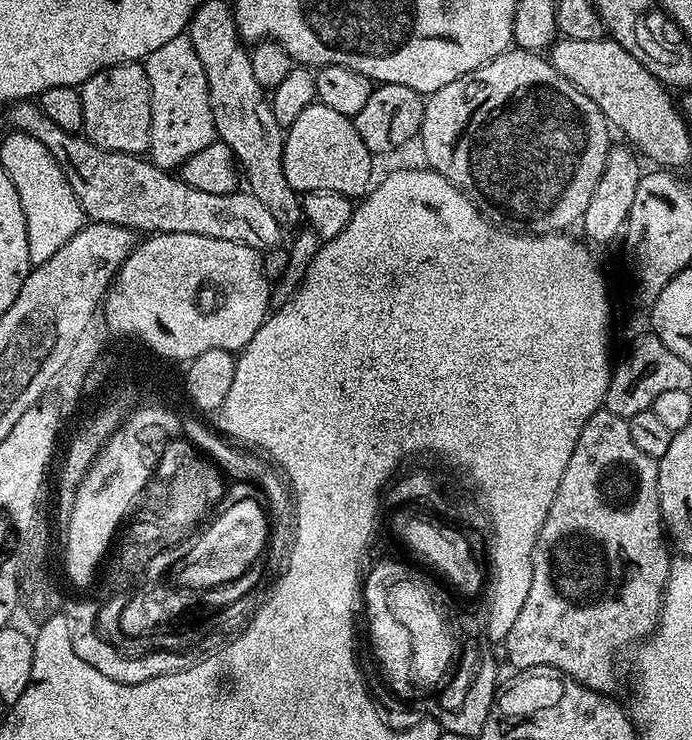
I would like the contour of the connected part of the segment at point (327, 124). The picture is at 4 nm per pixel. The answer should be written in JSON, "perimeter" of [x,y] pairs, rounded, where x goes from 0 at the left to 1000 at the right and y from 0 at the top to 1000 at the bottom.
{"perimeter":[[[454,139],[442,143],[431,161],[410,180],[410,207],[402,219],[408,242],[423,261],[483,257],[504,268],[520,268],[533,258],[536,216],[540,207],[523,192],[510,158],[477,149],[477,143]]]}

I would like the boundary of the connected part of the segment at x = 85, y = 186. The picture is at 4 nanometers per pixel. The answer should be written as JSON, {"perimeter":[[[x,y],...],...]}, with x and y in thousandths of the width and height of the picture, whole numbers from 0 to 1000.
{"perimeter":[[[25,135],[13,139],[9,150],[12,150],[12,162],[17,166],[16,172],[22,177],[36,178],[55,186],[55,192],[61,192],[61,197],[66,197],[66,203],[72,203],[72,208],[95,235],[95,241],[118,278],[121,291],[129,299],[189,308],[198,316],[224,316],[227,314],[292,316],[298,322],[315,322],[327,327],[348,330],[351,335],[367,335],[377,343],[386,341],[389,335],[406,334],[408,305],[396,295],[396,289],[390,289],[390,284],[384,278],[379,278],[379,273],[373,273],[373,268],[367,268],[364,259],[342,257],[332,262],[296,262],[293,257],[280,257],[280,251],[269,251],[266,243],[247,231],[230,227],[207,209],[189,205],[160,205],[152,200],[143,200],[120,181],[97,178],[90,176],[90,170],[78,170],[78,165],[72,165],[72,159],[66,159],[56,139],[46,135]]]}

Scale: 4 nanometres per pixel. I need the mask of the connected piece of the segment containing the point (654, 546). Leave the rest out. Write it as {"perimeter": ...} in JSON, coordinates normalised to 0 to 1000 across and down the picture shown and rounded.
{"perimeter":[[[877,554],[858,558],[847,570],[847,576],[841,576],[835,603],[829,603],[829,614],[824,614],[824,624],[818,624],[818,641],[812,641],[806,668],[801,668],[795,695],[789,695],[789,705],[783,705],[783,716],[777,722],[777,732],[772,738],[769,750],[766,803],[760,803],[760,815],[754,818],[743,846],[737,846],[737,857],[725,868],[725,876],[734,885],[736,895],[746,901],[746,905],[795,900],[861,935],[877,936],[884,932],[879,930],[890,924],[890,891],[895,889],[902,870],[923,872],[941,859],[942,853],[954,842],[954,822],[960,816],[960,793],[973,758],[973,753],[965,751],[965,741],[968,742],[968,735],[962,728],[960,704],[954,701],[954,680],[951,678],[951,622],[921,604],[903,564],[882,559]]]}

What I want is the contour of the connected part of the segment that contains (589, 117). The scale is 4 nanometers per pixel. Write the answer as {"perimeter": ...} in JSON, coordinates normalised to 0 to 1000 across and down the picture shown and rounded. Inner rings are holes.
{"perimeter":[[[749,64],[727,70],[724,76],[715,76],[712,81],[705,81],[697,89],[691,89],[691,95],[679,95],[679,100],[668,100],[668,105],[650,111],[650,116],[639,116],[639,122],[623,126],[613,138],[607,172],[607,185],[611,200],[616,201],[617,226],[639,235],[639,241],[649,243],[665,259],[673,261],[691,285],[710,303],[728,311],[750,311],[757,316],[777,319],[809,316],[821,311],[825,303],[837,304],[842,299],[844,285],[847,278],[853,278],[853,266],[858,264],[858,254],[864,251],[864,243],[870,241],[876,230],[882,199],[879,178],[882,180],[882,169],[879,161],[870,154],[870,149],[864,149],[864,143],[858,143],[858,138],[853,138],[853,132],[847,132],[847,127],[841,127],[835,116],[818,111],[818,105],[812,105],[812,100],[801,95],[796,80],[788,78],[782,72],[763,70]]]}

